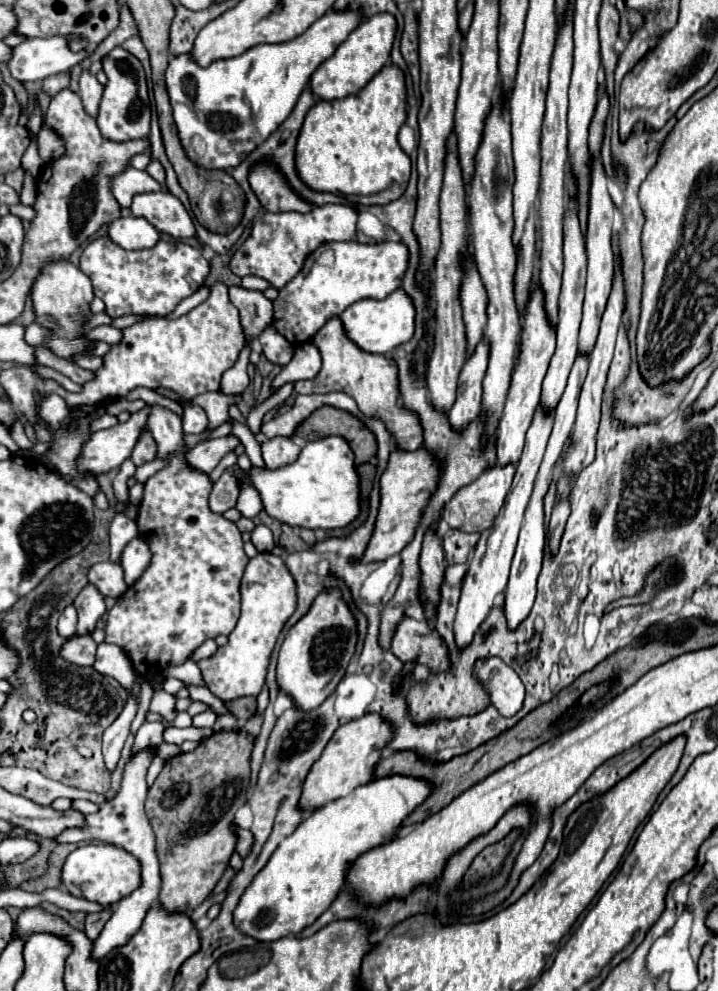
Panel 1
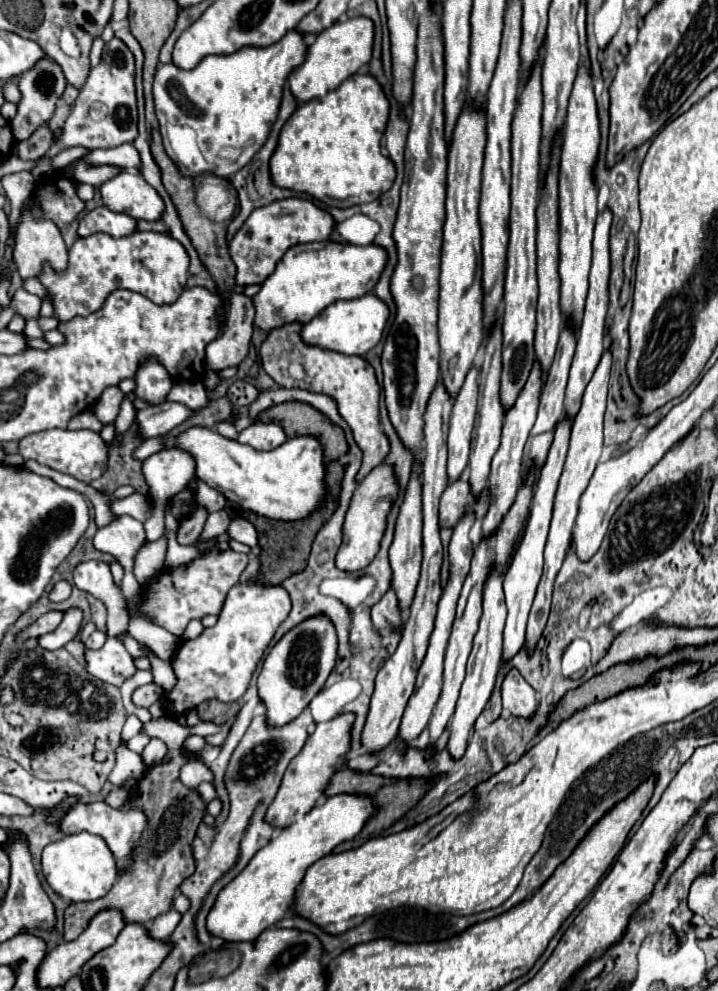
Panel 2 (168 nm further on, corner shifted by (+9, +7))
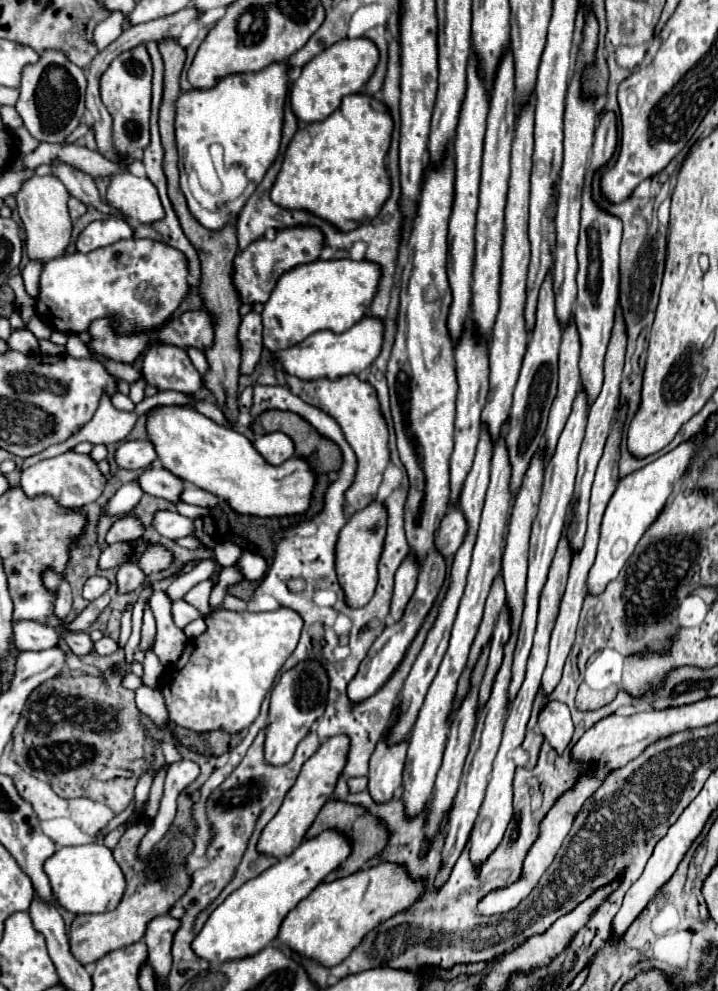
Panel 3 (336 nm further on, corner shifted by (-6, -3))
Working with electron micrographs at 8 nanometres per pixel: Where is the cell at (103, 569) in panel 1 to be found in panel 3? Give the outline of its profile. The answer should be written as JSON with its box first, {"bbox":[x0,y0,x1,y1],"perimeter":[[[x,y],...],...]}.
{"bbox":[84,575,110,601],"perimeter":[[[96,575],[96,577],[90,577],[88,581],[86,581],[86,585],[84,585],[84,599],[88,599],[88,601],[94,601],[96,597],[100,597],[102,593],[106,593],[110,589],[110,581],[106,579],[106,577],[102,577],[102,575]]]}

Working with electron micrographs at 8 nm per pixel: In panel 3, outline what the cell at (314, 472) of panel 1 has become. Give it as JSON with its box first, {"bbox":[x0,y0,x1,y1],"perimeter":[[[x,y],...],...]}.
{"bbox":[146,407,316,517],"perimeter":[[[156,407],[146,423],[160,463],[196,487],[222,497],[236,513],[252,517],[294,517],[310,507],[316,473],[304,457],[292,457],[282,465],[268,465],[254,445],[232,427],[216,425],[198,411],[186,407]]]}

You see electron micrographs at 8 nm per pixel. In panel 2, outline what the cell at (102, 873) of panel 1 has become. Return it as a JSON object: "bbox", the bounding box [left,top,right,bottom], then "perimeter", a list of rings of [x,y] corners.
{"bbox":[41,833,117,901],"perimeter":[[[73,833],[63,839],[49,843],[41,855],[43,877],[51,889],[65,901],[95,901],[107,895],[107,891],[117,881],[117,865],[107,843],[91,833]]]}

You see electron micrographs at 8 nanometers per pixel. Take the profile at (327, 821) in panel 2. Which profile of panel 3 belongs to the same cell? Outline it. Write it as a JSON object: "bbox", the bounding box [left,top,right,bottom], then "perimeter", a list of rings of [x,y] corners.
{"bbox":[192,829,348,963],"perimeter":[[[328,829],[328,833],[320,833],[320,837],[312,837],[312,841],[304,841],[288,857],[280,859],[258,877],[246,881],[222,905],[216,907],[192,943],[194,953],[212,963],[256,955],[268,943],[272,943],[274,937],[278,937],[284,917],[320,881],[324,881],[330,871],[344,863],[344,857],[348,857],[348,841],[344,841],[340,833],[332,833],[332,829]]]}

